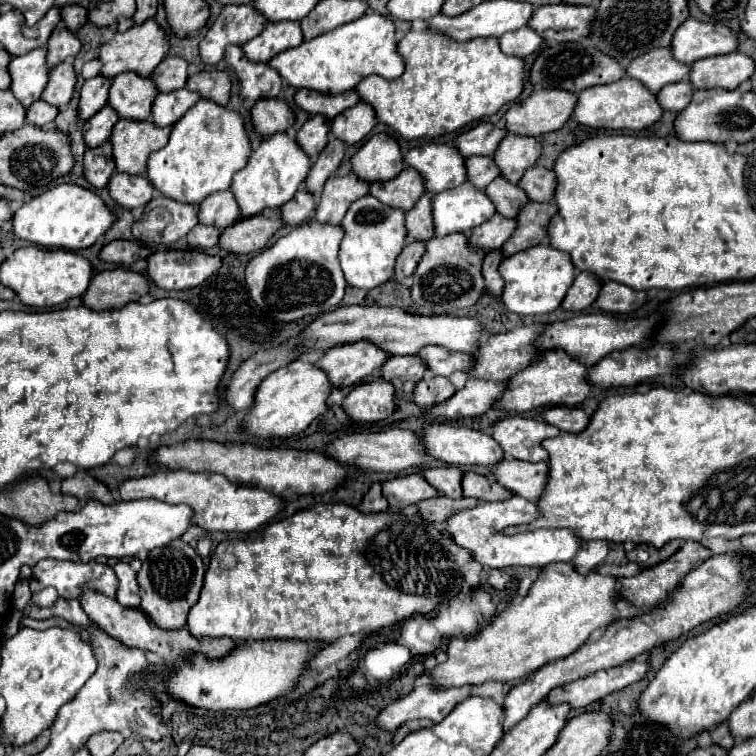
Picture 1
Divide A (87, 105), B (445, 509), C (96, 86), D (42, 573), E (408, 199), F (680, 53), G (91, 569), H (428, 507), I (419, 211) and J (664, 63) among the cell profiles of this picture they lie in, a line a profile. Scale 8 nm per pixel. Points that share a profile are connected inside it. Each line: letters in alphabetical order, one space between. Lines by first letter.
A C
B H
D G
E
F
I
J

